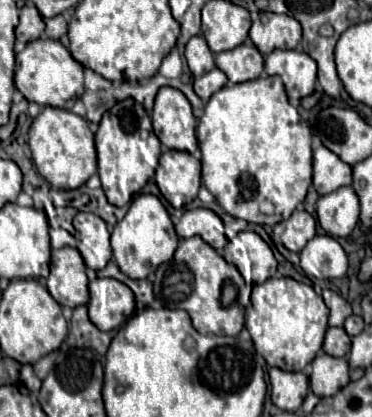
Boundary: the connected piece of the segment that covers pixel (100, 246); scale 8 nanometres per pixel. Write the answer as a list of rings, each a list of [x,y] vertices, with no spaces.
[[[79,212],[73,220],[77,250],[81,252],[85,264],[93,270],[101,270],[107,266],[111,258],[109,246],[109,230],[107,224],[91,212]]]

